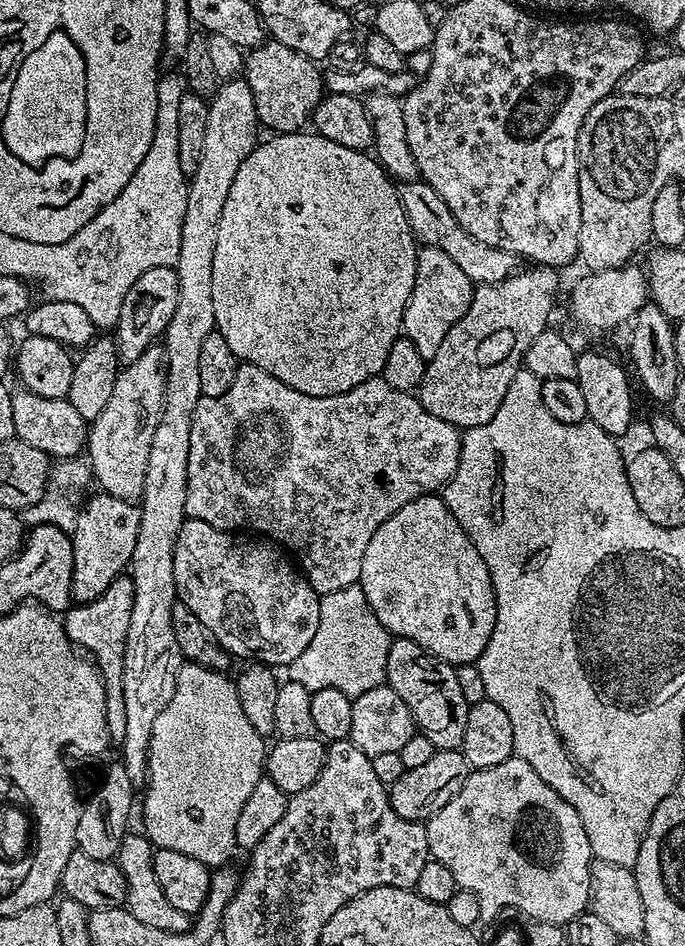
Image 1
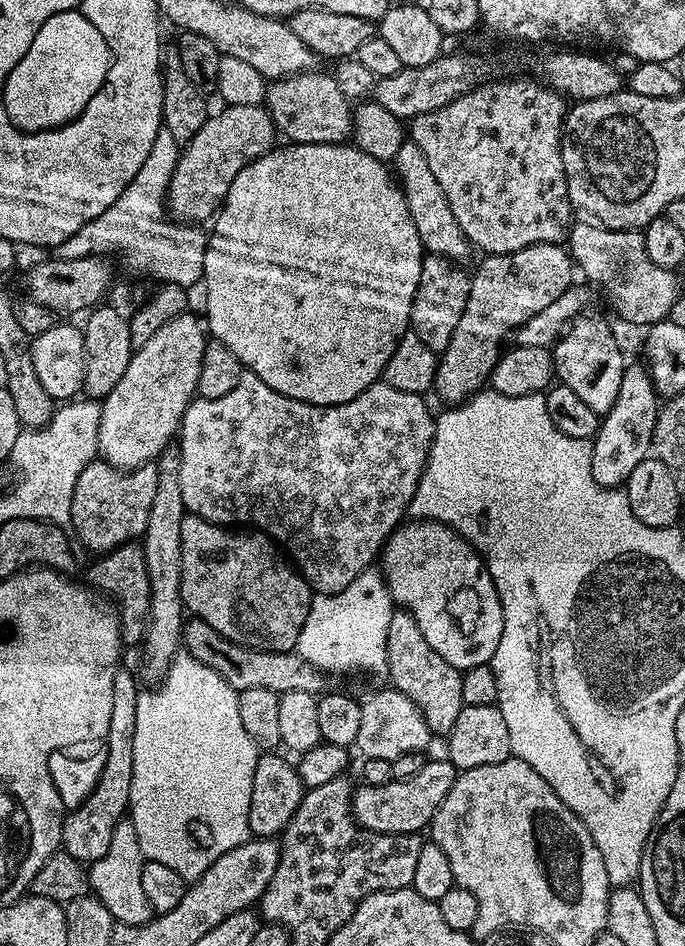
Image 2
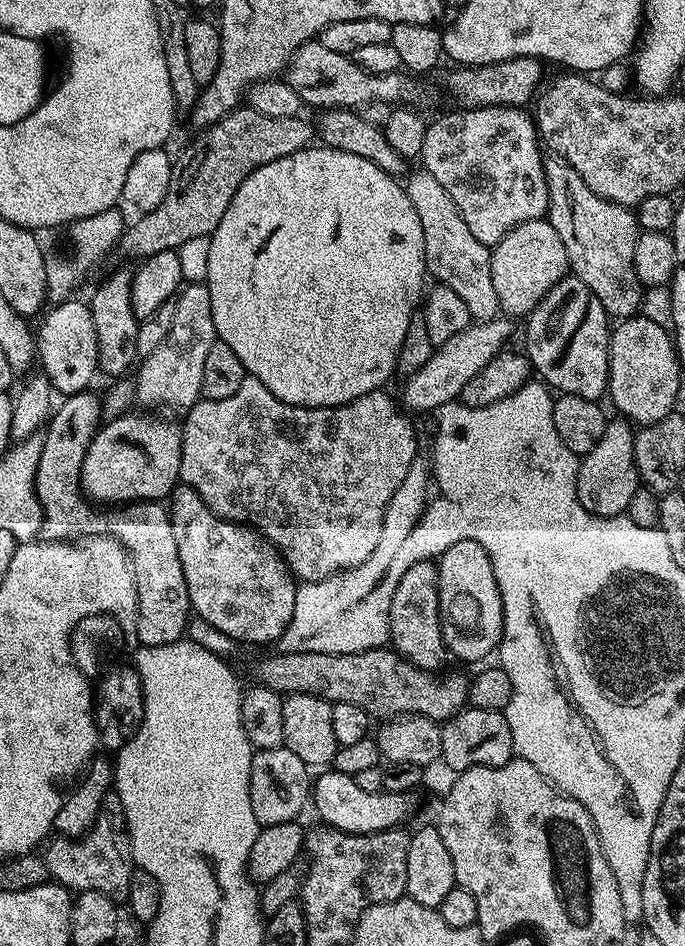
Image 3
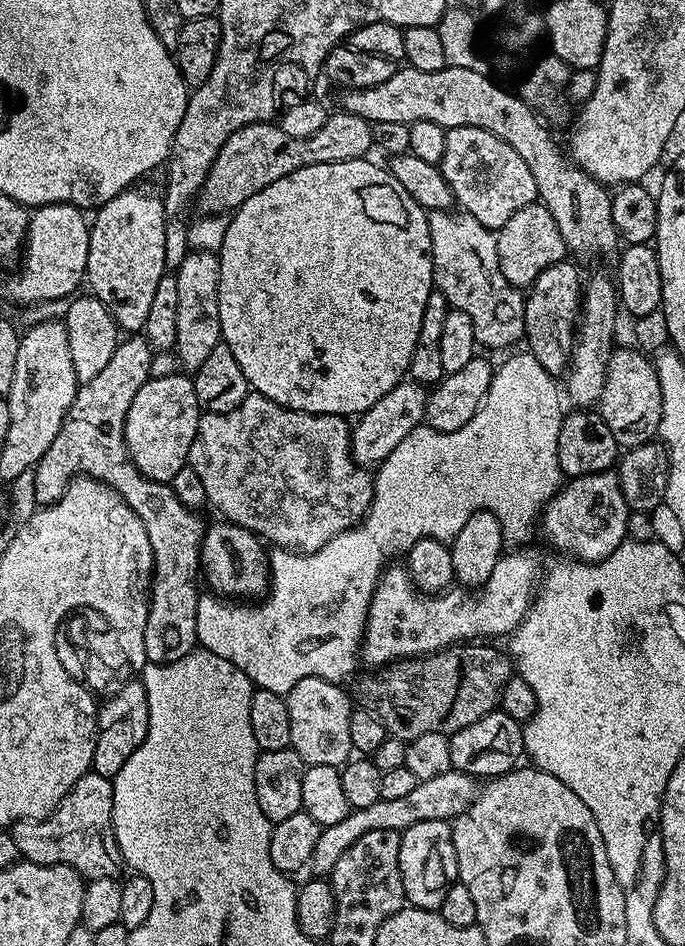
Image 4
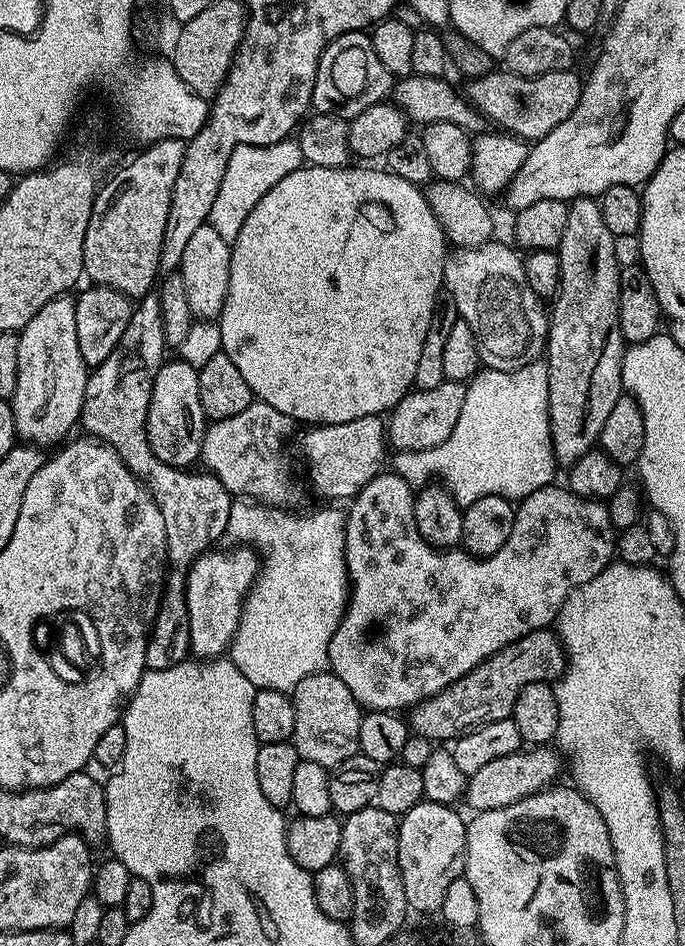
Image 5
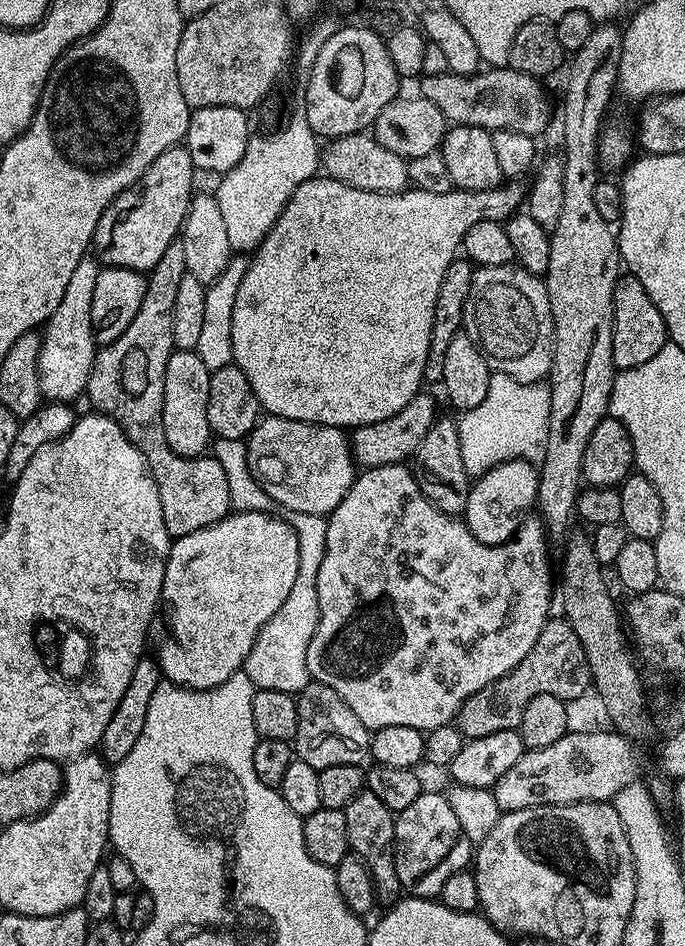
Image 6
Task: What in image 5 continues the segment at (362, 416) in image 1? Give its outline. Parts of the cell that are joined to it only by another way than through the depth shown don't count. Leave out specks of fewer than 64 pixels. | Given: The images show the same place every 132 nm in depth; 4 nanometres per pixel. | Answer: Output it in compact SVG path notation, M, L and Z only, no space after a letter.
M253 402L239 414L211 421L205 427L200 460L233 497L258 500L261 504L295 505L292 503L296 500L296 484L284 453L284 443L291 438L292 428L294 421L282 410Z

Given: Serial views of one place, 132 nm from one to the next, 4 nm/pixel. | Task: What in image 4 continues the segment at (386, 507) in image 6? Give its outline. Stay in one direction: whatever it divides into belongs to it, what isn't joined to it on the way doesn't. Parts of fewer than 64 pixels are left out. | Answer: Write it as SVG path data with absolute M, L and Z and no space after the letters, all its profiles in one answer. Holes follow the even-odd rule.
M615 471L595 472L585 476L571 477L561 487L560 491L544 505L542 513L542 528L544 524L544 536L557 548L558 551L564 552L565 557L573 560L583 560L586 564L594 564L597 560L604 560L618 546L624 543L628 536L628 507L622 494L620 486L620 477ZM512 550L501 555L498 566L494 566L490 578L475 590L465 590L460 586L453 586L439 594L425 594L412 587L412 580L408 576L407 567L385 567L378 586L372 595L368 621L364 627L364 639L360 642L359 659L364 660L373 669L394 664L397 660L411 660L417 656L431 656L444 648L450 648L465 642L484 642L488 636L504 636L516 631L516 627L524 621L524 615L538 591L538 577L542 567L536 561L532 552Z

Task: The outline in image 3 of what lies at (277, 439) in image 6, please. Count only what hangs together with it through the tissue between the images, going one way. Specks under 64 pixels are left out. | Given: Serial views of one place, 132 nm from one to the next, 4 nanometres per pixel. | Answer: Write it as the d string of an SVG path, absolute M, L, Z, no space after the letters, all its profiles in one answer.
M508 318L482 320L469 324L462 334L454 334L446 342L435 345L430 354L430 362L422 366L413 376L407 377L404 383L404 400L402 404L409 413L424 412L430 414L438 406L453 403L460 392L499 352L505 351L508 339L512 336L513 321Z

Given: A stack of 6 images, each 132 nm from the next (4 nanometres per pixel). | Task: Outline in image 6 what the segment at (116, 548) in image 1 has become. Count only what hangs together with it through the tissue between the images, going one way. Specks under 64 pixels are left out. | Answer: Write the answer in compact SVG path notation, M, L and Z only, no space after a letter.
M174 350L166 362L166 378L164 379L164 401L162 402L162 431L166 434L166 442L170 450L179 456L203 456L209 451L213 439L210 422L206 418L206 402L210 398L210 378L212 373L198 358L195 350Z

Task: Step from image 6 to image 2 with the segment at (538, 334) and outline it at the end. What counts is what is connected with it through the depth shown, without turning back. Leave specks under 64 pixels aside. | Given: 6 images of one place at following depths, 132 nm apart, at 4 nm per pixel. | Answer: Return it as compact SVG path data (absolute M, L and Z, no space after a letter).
M410 138L405 139L404 145L398 150L394 161L394 176L406 198L410 218L414 218L414 226L425 253L464 262L470 251L468 239L458 226L458 218L454 218L454 210L450 210L450 202L446 202L446 194L442 194L442 186L438 186L438 178L434 178L426 162L426 154L422 154L422 150Z

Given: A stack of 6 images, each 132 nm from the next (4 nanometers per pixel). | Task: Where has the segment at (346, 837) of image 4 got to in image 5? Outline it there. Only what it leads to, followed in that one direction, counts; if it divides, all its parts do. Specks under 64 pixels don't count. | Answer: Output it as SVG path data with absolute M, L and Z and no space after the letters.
M532 746L514 754L506 754L506 758L494 758L494 762L482 766L482 770L468 777L463 803L468 803L473 813L510 806L535 792L541 792L543 788L553 787L559 781L556 779L560 776L560 764L562 768L561 757L548 746Z

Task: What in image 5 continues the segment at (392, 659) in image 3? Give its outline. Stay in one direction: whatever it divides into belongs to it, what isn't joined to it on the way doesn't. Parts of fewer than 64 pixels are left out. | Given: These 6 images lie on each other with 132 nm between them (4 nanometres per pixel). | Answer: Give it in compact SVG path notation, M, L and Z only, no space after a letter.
M551 627L534 630L474 666L474 670L458 678L458 682L446 686L446 690L411 709L411 731L433 742L452 742L457 736L463 736L483 724L507 720L525 686L530 686L530 682L555 681L563 676L565 667L564 645L559 635Z

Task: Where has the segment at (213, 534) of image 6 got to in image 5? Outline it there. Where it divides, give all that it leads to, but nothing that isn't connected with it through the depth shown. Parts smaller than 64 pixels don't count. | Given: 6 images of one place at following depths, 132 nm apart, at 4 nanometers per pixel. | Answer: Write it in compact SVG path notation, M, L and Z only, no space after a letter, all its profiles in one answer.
M232 546L229 552L209 550L200 556L184 579L186 614L190 622L190 652L196 658L220 658L232 647L244 597L252 588L262 563L255 548Z

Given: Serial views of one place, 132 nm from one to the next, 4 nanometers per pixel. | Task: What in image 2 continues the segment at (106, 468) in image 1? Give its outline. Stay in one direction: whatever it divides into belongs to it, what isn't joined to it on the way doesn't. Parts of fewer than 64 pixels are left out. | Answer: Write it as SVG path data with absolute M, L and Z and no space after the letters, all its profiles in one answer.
M186 310L178 318L170 318L166 326L133 351L126 374L100 404L99 455L107 464L125 470L151 464L171 445L171 440L173 443L180 419L197 395L202 354L208 342L201 317L199 320Z

